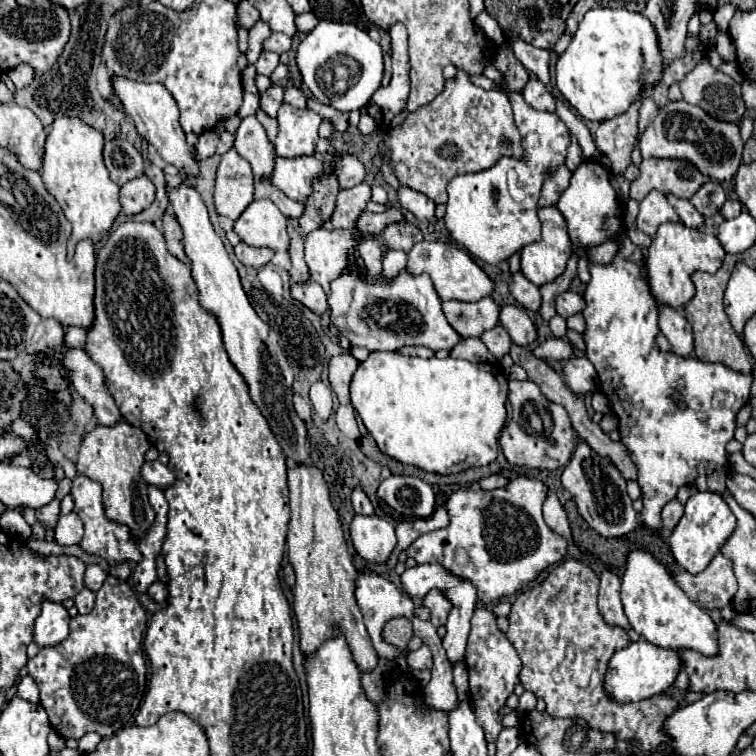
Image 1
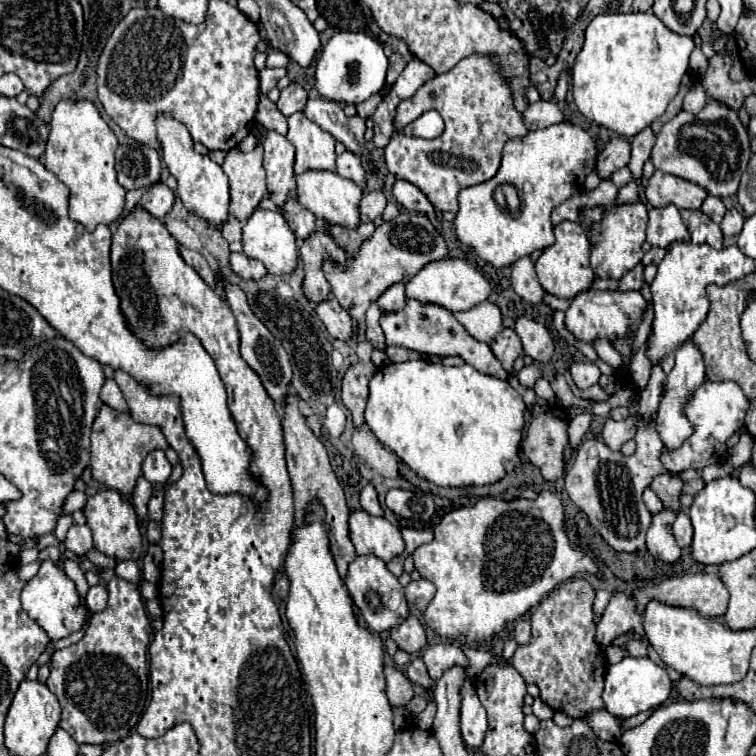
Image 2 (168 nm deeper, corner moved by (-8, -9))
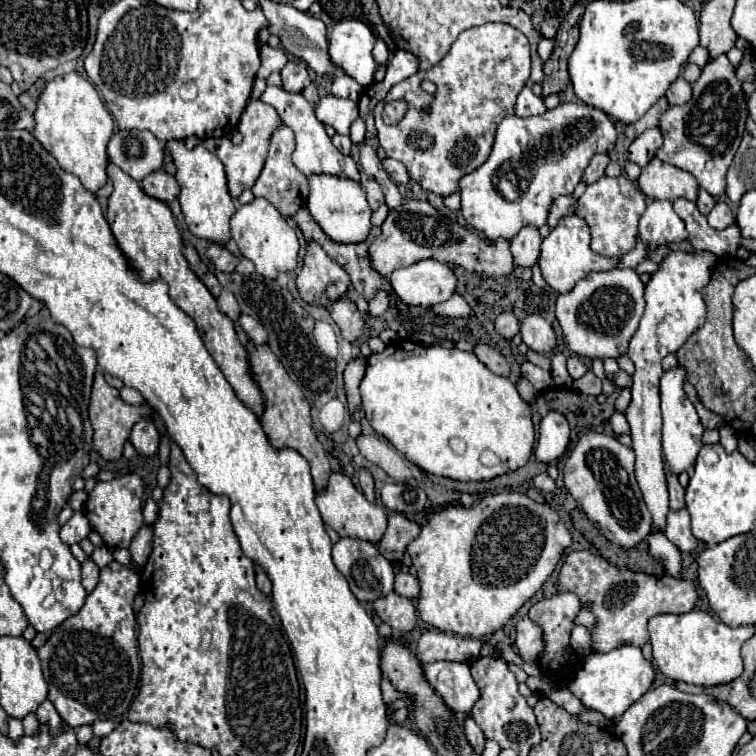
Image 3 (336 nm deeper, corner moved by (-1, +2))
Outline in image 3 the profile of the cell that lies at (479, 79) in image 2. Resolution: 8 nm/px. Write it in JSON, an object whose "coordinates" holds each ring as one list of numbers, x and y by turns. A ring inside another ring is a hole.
{"coordinates":[[485,23,479,27,465,29,457,41,451,45,445,59,435,65,431,71,417,73,401,83,397,83,383,101,375,107,375,127,379,131,379,145,383,147,387,157,393,157,401,161,407,167,407,173,411,179,415,179,423,189,433,191,441,197,447,197,455,191,459,191,459,179,471,171,475,171,479,165,483,165,491,153,493,139,497,125,505,115,513,115,513,101,517,99,517,93,523,89,525,81,531,73,531,57,529,57,529,39,507,23],[429,79,437,85,437,93,429,95,421,89,421,81],[405,99,409,103,407,115,397,125,385,125,381,119,383,107,387,101]]}

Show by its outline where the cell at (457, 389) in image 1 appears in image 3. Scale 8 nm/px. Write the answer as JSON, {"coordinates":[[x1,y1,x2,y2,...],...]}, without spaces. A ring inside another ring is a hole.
{"coordinates":[[415,341,393,343,383,353,375,353,367,359,361,397,371,427,413,465,431,475,457,481,489,481,523,467,531,457,535,441,531,405,519,397,507,377,491,373,473,353]]}

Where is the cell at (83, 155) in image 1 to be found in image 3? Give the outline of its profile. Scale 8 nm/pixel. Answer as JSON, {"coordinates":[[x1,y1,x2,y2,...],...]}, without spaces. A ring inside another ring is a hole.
{"coordinates":[[77,71,57,75,45,83,33,115,33,137,59,161,59,165,81,179,85,189,97,193,107,181,107,143,113,133,113,117,105,109,95,87]]}

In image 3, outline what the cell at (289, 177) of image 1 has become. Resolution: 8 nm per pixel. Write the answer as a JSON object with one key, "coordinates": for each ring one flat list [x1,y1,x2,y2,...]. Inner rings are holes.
{"coordinates":[[311,175,309,185,311,193,307,199,307,209,329,239,335,243,361,243,367,239,371,231,371,209,359,183,333,175]]}

